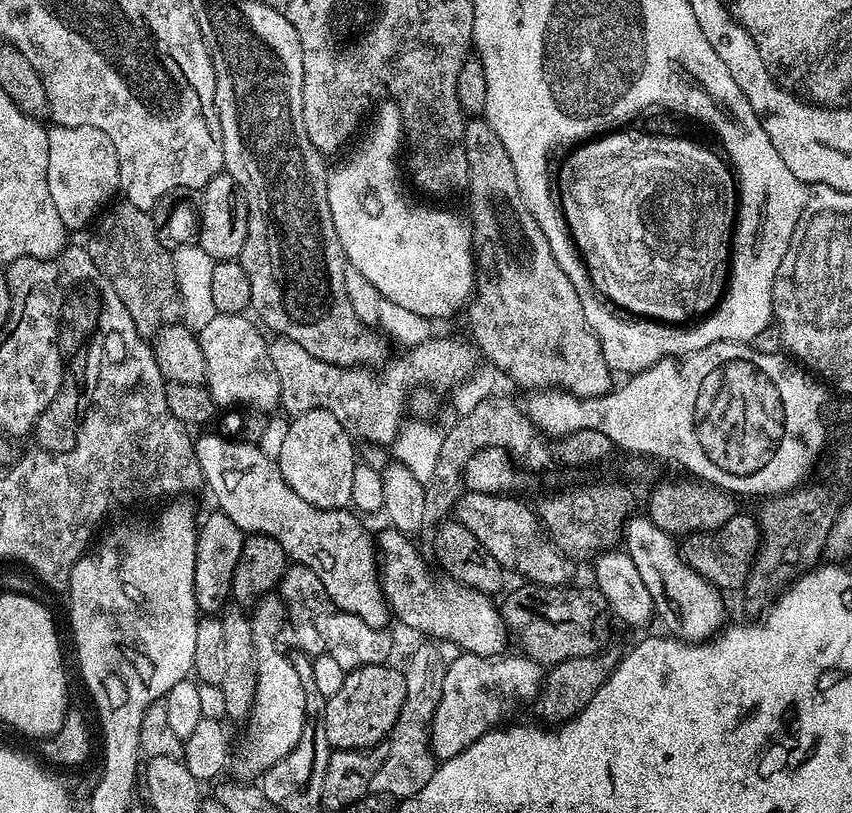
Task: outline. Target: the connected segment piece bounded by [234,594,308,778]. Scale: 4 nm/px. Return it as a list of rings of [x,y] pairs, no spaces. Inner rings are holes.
[[[279,595],[261,596],[251,609],[250,619],[250,635],[254,638],[256,655],[256,689],[252,710],[243,725],[244,741],[234,748],[234,768],[236,764],[236,772],[240,775],[237,777],[240,778],[259,777],[267,772],[295,748],[301,747],[306,736],[304,707],[308,704],[308,696],[304,693],[304,680],[299,670],[288,661],[287,654],[276,645],[276,624],[285,623],[286,605]]]

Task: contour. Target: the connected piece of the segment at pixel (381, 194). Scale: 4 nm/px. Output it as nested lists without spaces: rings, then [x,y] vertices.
[[[384,102],[379,105],[380,108],[380,117],[376,120],[376,125],[372,128],[372,133],[368,136],[368,141],[365,142],[364,145],[361,146],[360,149],[357,150],[356,153],[353,154],[352,157],[349,158],[348,161],[345,162],[345,164],[340,164],[337,166],[336,169],[331,169],[331,171],[328,172],[328,185],[326,186],[326,198],[330,202],[330,218],[334,218],[334,230],[338,234],[338,242],[342,246],[342,250],[344,251],[344,259],[347,261],[347,263],[352,267],[354,270],[358,270],[358,274],[363,274],[368,281],[371,282],[374,286],[374,290],[378,290],[378,294],[381,298],[385,300],[389,300],[390,302],[395,302],[397,306],[402,306],[406,310],[411,310],[413,314],[422,314],[423,316],[428,317],[429,320],[433,322],[439,322],[440,319],[443,318],[443,316],[452,316],[455,314],[456,311],[463,309],[465,305],[469,303],[470,297],[473,295],[474,292],[474,253],[472,250],[472,234],[469,228],[469,225],[467,223],[464,224],[462,221],[459,220],[458,217],[455,216],[452,212],[443,212],[440,208],[427,208],[424,204],[408,204],[408,200],[404,196],[400,196],[400,172],[402,176],[402,168],[400,165],[400,168],[398,165],[396,165],[396,155],[401,155],[402,152],[402,121],[400,119],[400,112],[397,110],[396,105],[391,102]]]

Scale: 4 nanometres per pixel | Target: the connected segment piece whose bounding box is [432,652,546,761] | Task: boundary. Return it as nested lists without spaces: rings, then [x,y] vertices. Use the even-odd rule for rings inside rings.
[[[460,652],[452,663],[454,672],[446,668],[446,678],[442,678],[442,698],[436,707],[436,717],[432,720],[432,748],[444,752],[441,761],[449,760],[448,748],[452,748],[452,723],[456,724],[456,748],[464,740],[468,748],[488,731],[503,725],[504,712],[508,712],[508,696],[512,700],[524,700],[532,692],[532,684],[542,684],[545,669],[536,660],[523,655],[479,656],[469,652]]]

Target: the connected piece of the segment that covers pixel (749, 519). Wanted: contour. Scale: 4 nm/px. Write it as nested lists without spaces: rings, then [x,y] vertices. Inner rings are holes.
[[[737,514],[717,532],[696,532],[687,537],[682,544],[682,555],[699,576],[706,578],[717,588],[740,590],[748,580],[748,573],[752,571],[752,561],[755,560],[756,551],[760,548],[760,537],[757,517]]]

